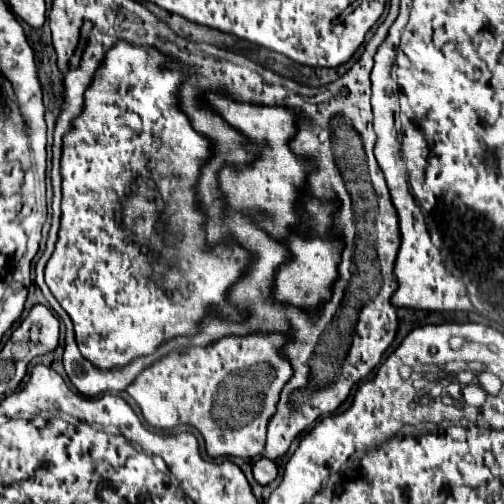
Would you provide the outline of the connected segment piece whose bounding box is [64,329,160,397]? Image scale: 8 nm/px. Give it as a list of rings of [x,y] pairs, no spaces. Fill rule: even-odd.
[[[66,331],[66,347],[64,347],[64,369],[72,385],[86,397],[96,397],[106,391],[124,391],[140,371],[152,365],[160,357],[140,357],[138,361],[130,361],[126,369],[98,369],[88,359],[84,359],[74,341],[74,333]]]

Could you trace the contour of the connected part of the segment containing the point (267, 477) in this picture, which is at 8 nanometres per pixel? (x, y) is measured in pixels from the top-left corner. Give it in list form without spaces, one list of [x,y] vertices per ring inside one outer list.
[[[260,457],[260,459],[254,463],[254,479],[256,479],[260,485],[268,485],[270,481],[276,479],[276,475],[278,475],[276,461],[266,459],[266,457]]]

